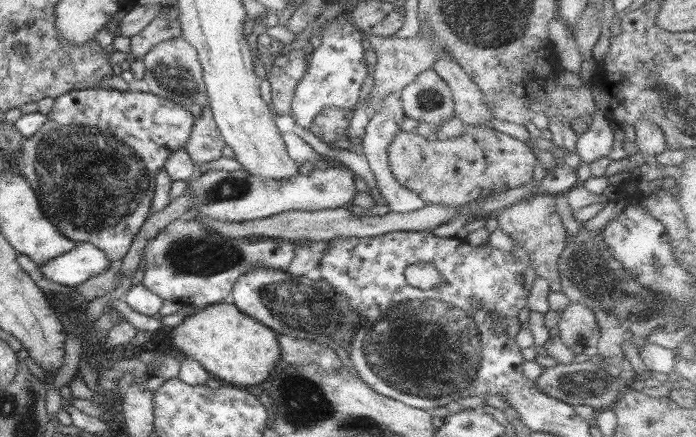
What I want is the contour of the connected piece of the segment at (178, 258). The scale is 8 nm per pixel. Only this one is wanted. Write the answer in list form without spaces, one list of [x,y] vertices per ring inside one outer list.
[[[188,217],[175,220],[156,238],[151,238],[144,246],[143,259],[145,271],[144,287],[166,300],[181,300],[183,304],[202,309],[208,305],[233,302],[233,288],[236,281],[247,272],[256,269],[274,269],[285,271],[294,259],[294,251],[299,244],[276,238],[247,240],[246,238],[228,238],[207,230],[198,218],[190,221]]]

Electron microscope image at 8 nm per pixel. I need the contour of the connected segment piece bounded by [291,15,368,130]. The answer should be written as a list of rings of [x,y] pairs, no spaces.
[[[349,15],[340,23],[328,22],[322,29],[322,39],[315,41],[316,45],[308,57],[307,73],[300,79],[294,91],[291,114],[300,128],[310,128],[316,114],[324,108],[342,108],[354,110],[360,100],[360,87],[367,75],[368,67],[364,59],[362,39],[366,35],[350,22]]]

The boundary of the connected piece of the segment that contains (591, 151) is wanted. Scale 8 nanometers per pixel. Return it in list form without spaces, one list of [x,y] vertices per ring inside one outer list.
[[[596,108],[592,125],[578,138],[576,153],[583,164],[590,164],[594,160],[611,155],[613,143],[613,128],[604,117],[604,112]]]

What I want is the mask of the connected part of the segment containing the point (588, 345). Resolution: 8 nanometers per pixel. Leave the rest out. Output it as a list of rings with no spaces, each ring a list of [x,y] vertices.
[[[570,301],[570,305],[561,313],[561,321],[555,332],[561,336],[562,342],[571,348],[575,354],[587,354],[590,357],[599,354],[597,345],[600,343],[601,332],[593,311],[587,306]]]

